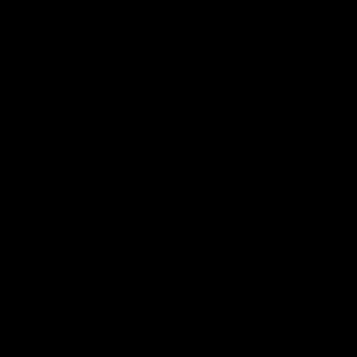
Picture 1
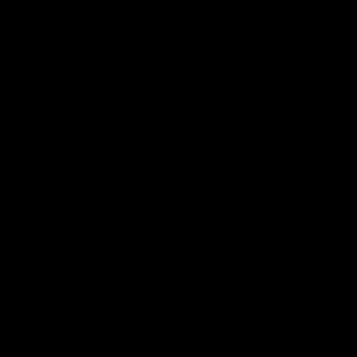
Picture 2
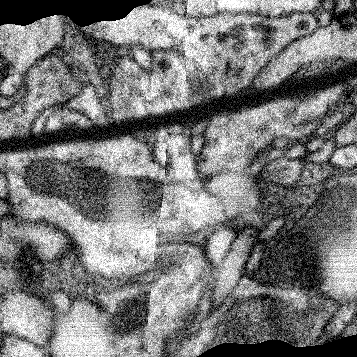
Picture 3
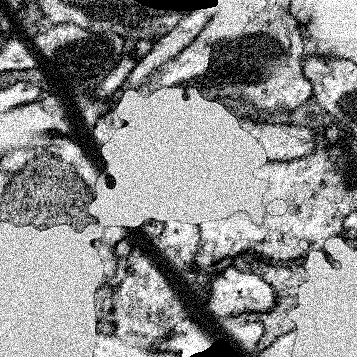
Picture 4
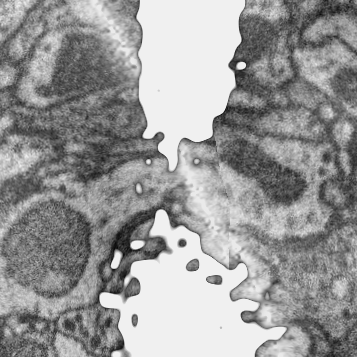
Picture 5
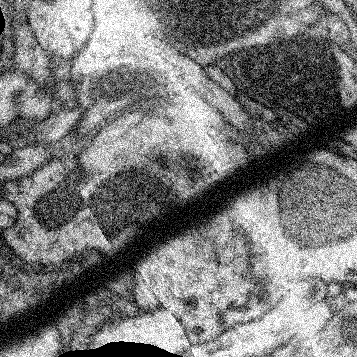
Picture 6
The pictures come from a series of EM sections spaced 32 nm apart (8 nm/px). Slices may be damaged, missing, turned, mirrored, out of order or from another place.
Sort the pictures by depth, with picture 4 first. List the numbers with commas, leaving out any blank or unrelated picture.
4, 5, 6, 3

